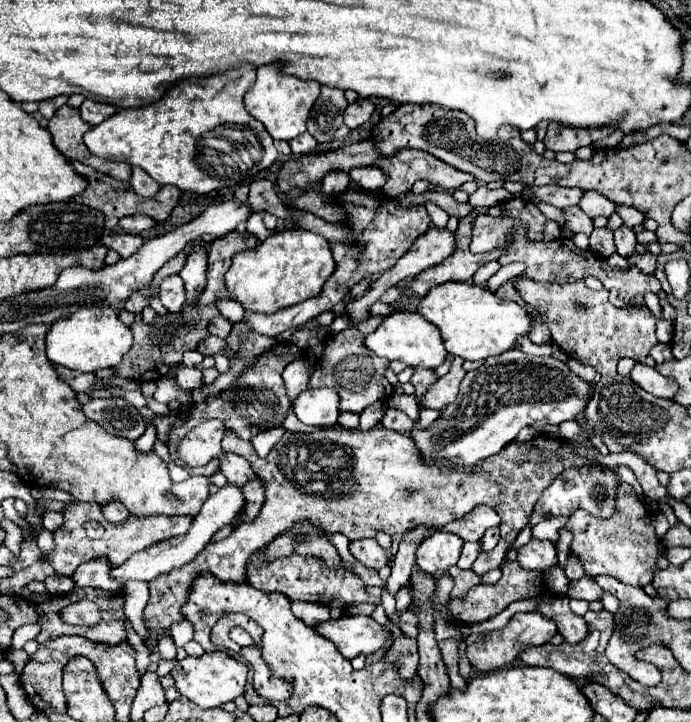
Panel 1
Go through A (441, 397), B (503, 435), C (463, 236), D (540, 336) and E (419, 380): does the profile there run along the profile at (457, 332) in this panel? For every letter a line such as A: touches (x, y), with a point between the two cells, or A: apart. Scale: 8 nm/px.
A: touches (458, 357)
B: touches (498, 354)
C: touches (443, 283)
D: touches (531, 321)
E: apart

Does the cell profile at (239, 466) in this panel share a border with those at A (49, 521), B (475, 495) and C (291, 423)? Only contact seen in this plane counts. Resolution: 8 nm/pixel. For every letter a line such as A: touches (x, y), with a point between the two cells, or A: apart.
A: apart
B: touches (245, 458)
C: apart

